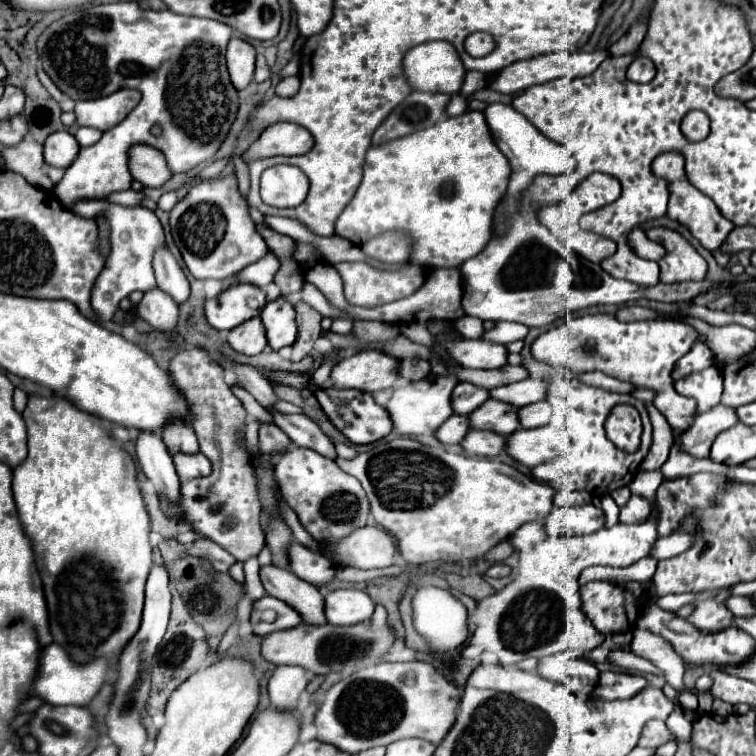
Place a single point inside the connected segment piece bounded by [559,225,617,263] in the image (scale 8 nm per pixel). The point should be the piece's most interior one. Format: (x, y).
(588, 245)

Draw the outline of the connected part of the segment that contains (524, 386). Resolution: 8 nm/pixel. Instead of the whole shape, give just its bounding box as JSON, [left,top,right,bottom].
[491,379,545,407]

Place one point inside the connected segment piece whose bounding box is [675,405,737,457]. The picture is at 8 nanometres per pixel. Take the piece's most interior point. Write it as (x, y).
(696, 440)

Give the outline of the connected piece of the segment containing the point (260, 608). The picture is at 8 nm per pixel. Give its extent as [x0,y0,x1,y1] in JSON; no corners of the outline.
[249,595,301,637]

